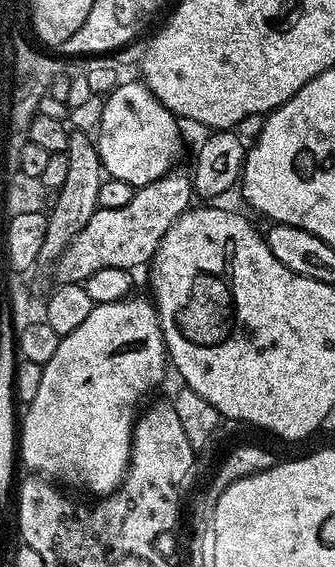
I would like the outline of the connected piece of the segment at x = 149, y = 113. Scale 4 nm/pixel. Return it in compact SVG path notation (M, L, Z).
M125 79L112 92L103 97L104 109L94 139L105 173L111 179L130 182L133 188L138 189L162 178L167 172L173 171L177 167L176 159L180 156L180 127L182 124L176 113L166 106L162 106L158 102L158 98L154 98L154 94L147 84L139 79L136 80L127 81Z

